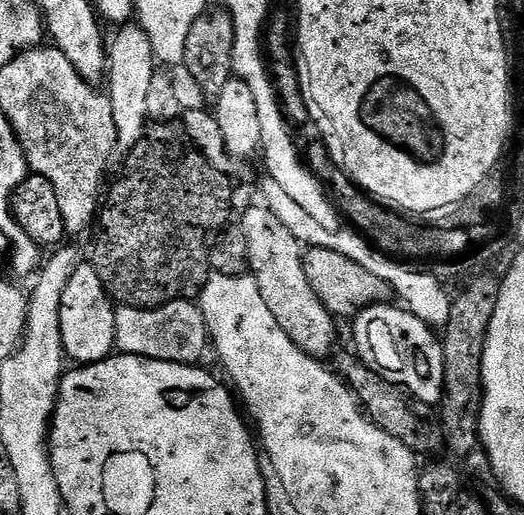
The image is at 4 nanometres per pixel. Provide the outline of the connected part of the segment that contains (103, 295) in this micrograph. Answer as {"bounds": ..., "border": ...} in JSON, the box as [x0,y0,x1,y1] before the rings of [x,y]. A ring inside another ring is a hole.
{"bounds":[61,263,115,365],"border":[[[84,263],[69,275],[69,283],[65,283],[65,291],[61,295],[61,339],[63,351],[79,365],[92,365],[95,361],[104,361],[112,356],[115,349],[115,310],[105,287],[101,283],[101,275],[91,264]]]}

